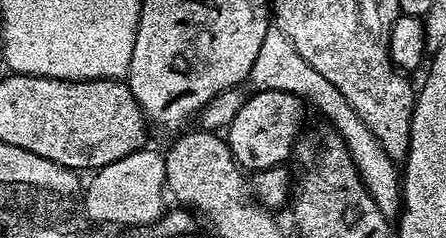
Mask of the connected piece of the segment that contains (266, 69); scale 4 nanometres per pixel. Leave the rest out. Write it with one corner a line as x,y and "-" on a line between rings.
271,29
267,33
267,37
263,37
259,57
255,57
255,65
251,65
247,83
248,86
251,85
250,88
253,91
290,91
306,104
314,103
329,118
326,119
328,126
337,130
339,137
343,137
345,147
351,153
351,161
355,161
359,177
363,181
367,193
379,207
379,213
385,215
389,221
398,218
403,207
398,164
387,157
387,153
383,153
383,145
379,145
375,133
371,133
371,129
367,129
367,125
363,125
359,113
355,113
355,109
351,109
351,105
347,105
347,97
343,97
343,93
339,93
339,89
335,89
335,85
331,85
331,81
327,81
327,77
323,77
323,73
311,69
311,65
307,65
307,61
303,61
303,57
299,57
295,45
291,45
291,41
287,41
287,37
282,31

